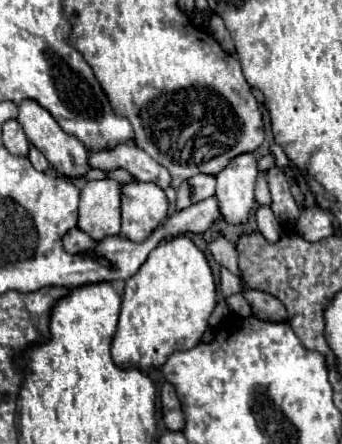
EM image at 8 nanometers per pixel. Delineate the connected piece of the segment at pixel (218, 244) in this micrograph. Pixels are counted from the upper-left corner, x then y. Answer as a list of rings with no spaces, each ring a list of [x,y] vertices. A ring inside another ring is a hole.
[[[223,235],[215,239],[215,243],[209,245],[209,251],[213,253],[215,261],[219,261],[223,267],[227,267],[233,275],[241,277],[241,271],[237,267],[237,253],[235,253],[235,247],[233,243],[229,243]]]

